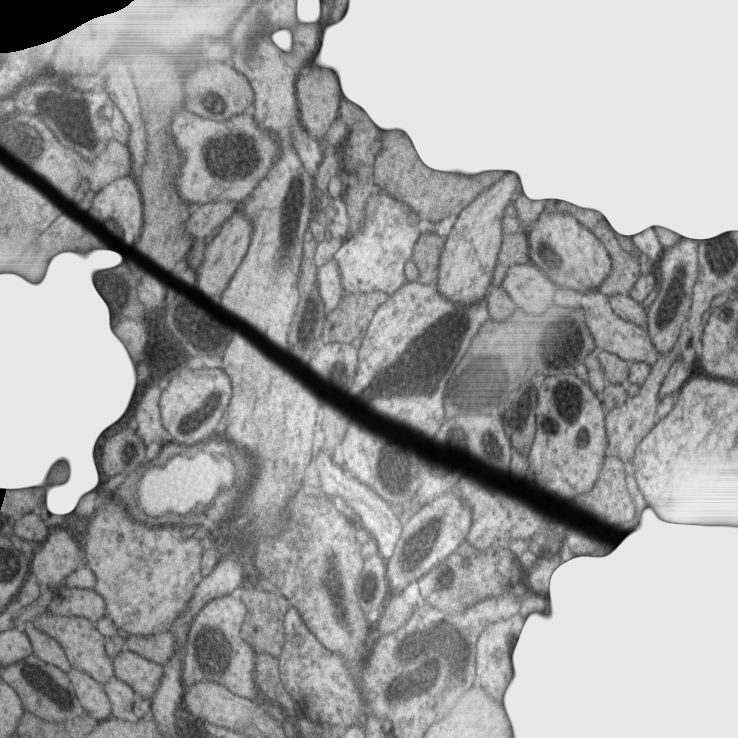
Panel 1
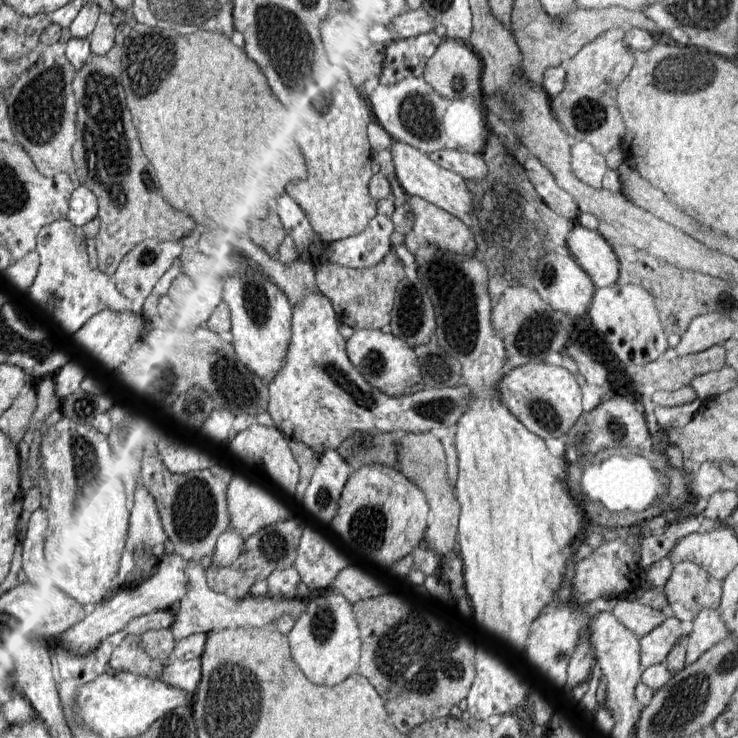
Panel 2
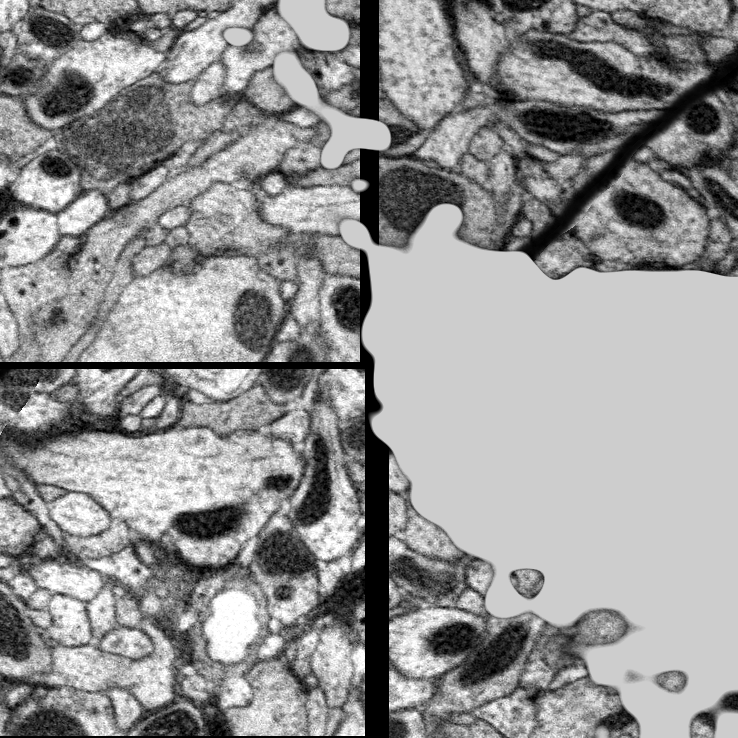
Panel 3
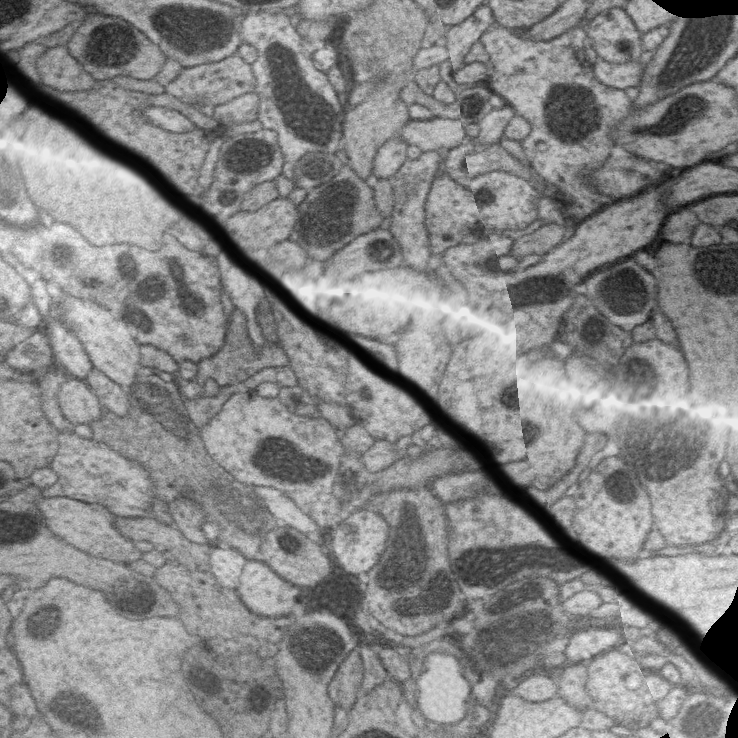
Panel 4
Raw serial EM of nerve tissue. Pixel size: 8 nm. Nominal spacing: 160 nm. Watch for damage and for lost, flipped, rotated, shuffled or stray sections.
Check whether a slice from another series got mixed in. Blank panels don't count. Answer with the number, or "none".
none

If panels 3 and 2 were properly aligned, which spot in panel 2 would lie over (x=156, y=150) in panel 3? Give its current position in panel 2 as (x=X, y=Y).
(x=524, y=192)

